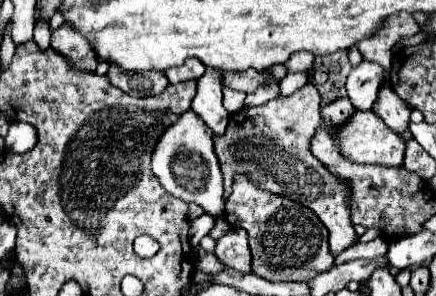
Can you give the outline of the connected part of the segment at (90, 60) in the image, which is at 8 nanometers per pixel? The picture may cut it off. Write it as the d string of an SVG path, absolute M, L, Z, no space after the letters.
M68 23L62 24L52 34L51 47L68 59L72 59L72 55L76 53L80 57L78 67L82 63L82 67L86 67L88 71L96 69L96 57L94 57L94 51L92 51L90 43Z

